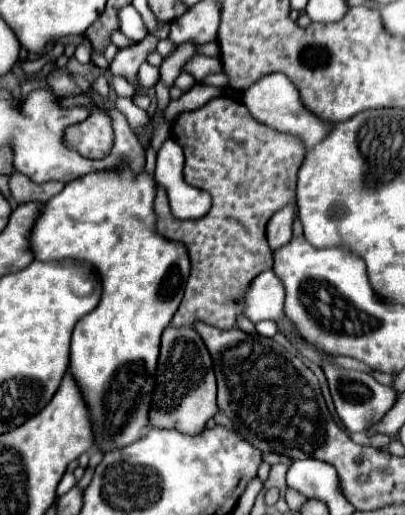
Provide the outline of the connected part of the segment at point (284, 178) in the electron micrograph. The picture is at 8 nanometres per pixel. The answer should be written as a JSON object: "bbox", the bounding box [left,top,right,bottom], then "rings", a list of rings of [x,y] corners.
{"bbox":[154,98,305,328],"rings":[[[213,98],[197,110],[179,114],[171,128],[171,134],[185,152],[185,182],[209,192],[213,198],[213,206],[203,218],[182,221],[173,216],[165,189],[161,186],[157,189],[154,200],[157,231],[167,240],[184,244],[191,256],[191,276],[187,280],[181,306],[175,312],[171,324],[191,326],[193,322],[203,320],[217,328],[233,328],[235,318],[243,314],[243,306],[237,302],[247,290],[247,282],[273,266],[273,252],[265,238],[265,226],[277,210],[295,202],[297,170],[303,162],[305,146],[303,140],[293,134],[283,134],[271,130],[265,124],[259,124],[245,106],[239,106],[239,102],[227,98]]]}

